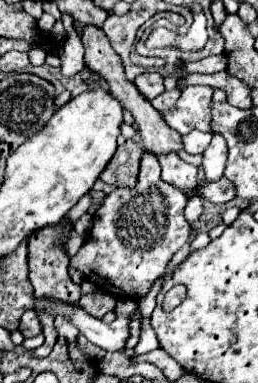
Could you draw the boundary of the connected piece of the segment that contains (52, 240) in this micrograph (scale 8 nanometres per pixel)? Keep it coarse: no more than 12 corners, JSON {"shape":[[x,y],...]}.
{"shape":[[70,224],[28,238],[28,280],[44,300],[82,296],[58,240]]}

